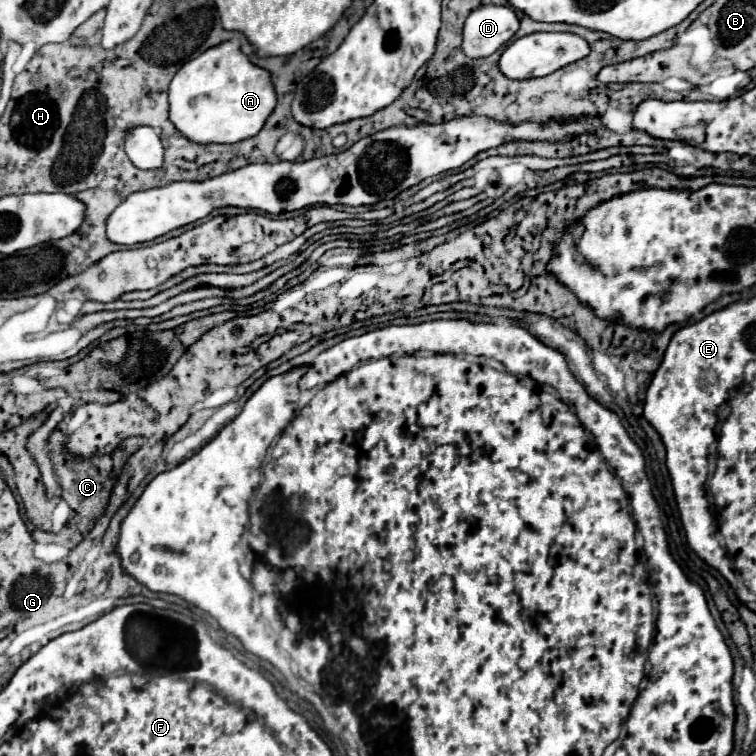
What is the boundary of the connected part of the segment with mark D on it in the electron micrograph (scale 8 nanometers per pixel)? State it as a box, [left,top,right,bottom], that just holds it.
[462,5,518,59]

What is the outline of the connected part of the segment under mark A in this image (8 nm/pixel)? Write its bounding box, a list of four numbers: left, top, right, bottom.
[168,41,276,145]

